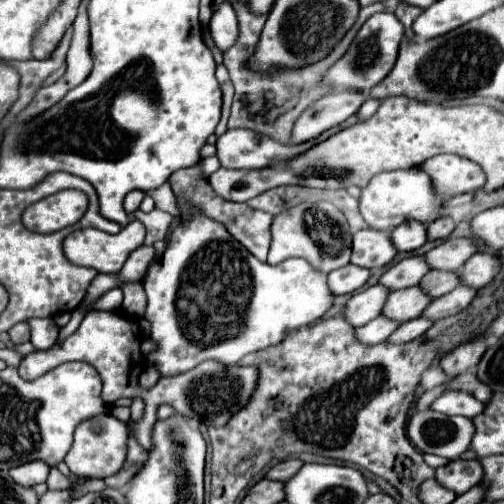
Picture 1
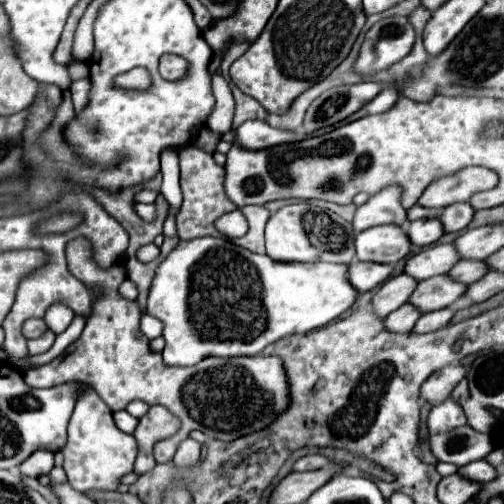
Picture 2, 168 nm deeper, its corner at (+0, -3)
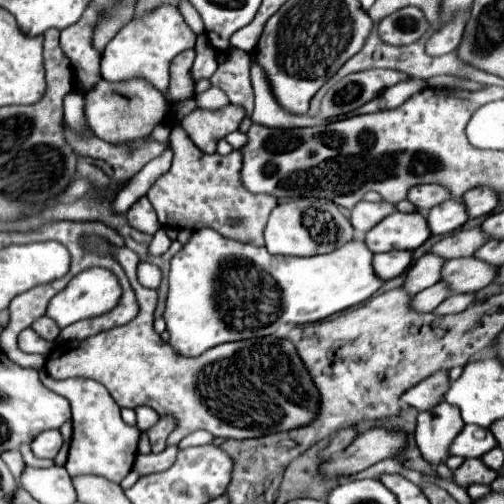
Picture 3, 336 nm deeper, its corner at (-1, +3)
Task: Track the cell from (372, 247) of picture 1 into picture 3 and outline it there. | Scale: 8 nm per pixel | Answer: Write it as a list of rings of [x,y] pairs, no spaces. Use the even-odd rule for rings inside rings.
[[[395,211],[381,223],[377,223],[371,231],[367,231],[363,241],[371,253],[385,253],[397,249],[413,251],[423,245],[429,235],[431,233],[423,215]]]

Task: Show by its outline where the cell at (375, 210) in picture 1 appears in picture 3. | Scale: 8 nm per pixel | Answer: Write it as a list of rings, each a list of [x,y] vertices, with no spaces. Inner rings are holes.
[[[359,201],[351,211],[351,225],[357,233],[367,233],[371,227],[375,227],[383,217],[391,215],[395,211],[395,205],[389,205],[387,201],[369,203]]]

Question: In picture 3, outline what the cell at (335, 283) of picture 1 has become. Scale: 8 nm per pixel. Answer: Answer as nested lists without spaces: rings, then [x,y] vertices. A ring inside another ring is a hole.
[[[389,251],[389,253],[377,253],[373,257],[375,275],[381,281],[401,275],[409,267],[409,263],[411,263],[411,251]]]

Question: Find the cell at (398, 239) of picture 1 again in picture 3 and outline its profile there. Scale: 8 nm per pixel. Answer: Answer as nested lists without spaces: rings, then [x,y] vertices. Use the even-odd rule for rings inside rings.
[[[449,199],[427,211],[427,223],[433,235],[445,235],[459,229],[467,221],[465,207],[457,199]]]

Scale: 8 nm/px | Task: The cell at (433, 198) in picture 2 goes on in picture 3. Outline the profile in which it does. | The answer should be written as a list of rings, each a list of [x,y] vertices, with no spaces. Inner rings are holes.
[[[415,185],[411,191],[409,191],[409,197],[407,197],[417,209],[421,211],[429,211],[431,207],[439,205],[441,201],[447,201],[451,199],[451,193],[449,189],[441,187],[441,185]]]

